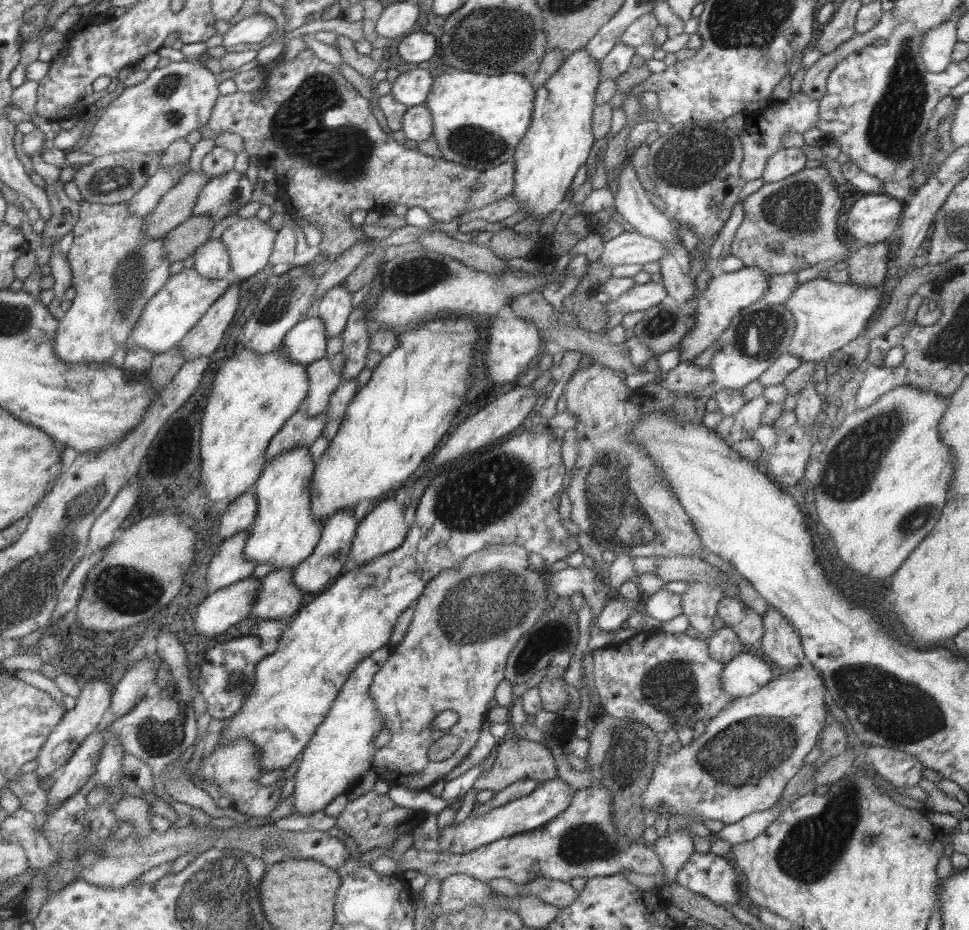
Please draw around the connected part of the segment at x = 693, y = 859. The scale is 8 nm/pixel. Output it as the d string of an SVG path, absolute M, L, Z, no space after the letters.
M711 851L693 852L677 871L677 884L716 905L733 906L744 898L741 877L725 857Z

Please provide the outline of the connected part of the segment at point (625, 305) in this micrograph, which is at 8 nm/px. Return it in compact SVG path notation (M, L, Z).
M647 282L646 284L634 284L634 286L627 290L627 292L621 294L619 298L605 303L605 316L609 317L614 312L635 312L645 311L648 308L657 306L664 296L666 296L665 290L661 282L654 284L653 282Z

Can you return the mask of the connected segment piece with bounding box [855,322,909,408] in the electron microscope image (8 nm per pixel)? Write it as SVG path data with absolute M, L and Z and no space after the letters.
M909 322L897 324L887 330L885 334L870 340L868 356L865 360L867 364L863 367L862 381L856 392L856 408L871 406L881 394L906 382L907 370L905 366L901 363L897 367L887 367L883 363L883 358L892 346L900 344L907 327L909 327Z

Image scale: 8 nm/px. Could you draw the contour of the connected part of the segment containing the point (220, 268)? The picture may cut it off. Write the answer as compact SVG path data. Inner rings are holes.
M219 238L203 242L191 257L194 262L192 270L205 279L218 280L230 276L229 256Z

